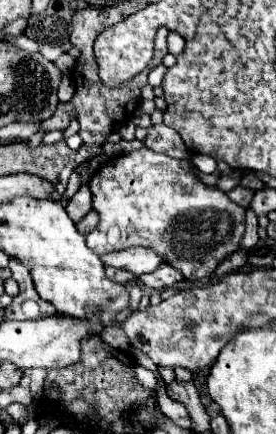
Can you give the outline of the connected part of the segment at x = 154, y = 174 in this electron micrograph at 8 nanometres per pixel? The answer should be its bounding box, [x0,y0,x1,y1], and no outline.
[87,147,245,281]

